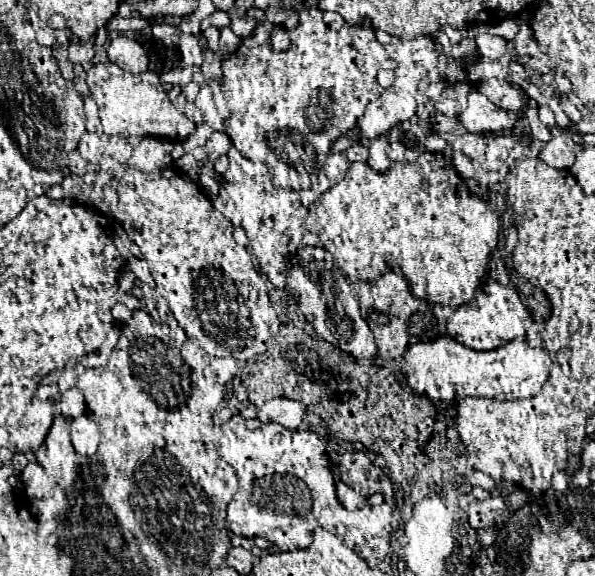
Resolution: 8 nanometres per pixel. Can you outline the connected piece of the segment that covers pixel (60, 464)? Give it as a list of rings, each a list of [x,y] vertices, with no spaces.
[[[55,416],[45,442],[35,450],[37,464],[55,478],[57,486],[63,488],[68,496],[73,494],[74,480],[79,474],[79,458],[73,452],[69,438],[69,422]]]

